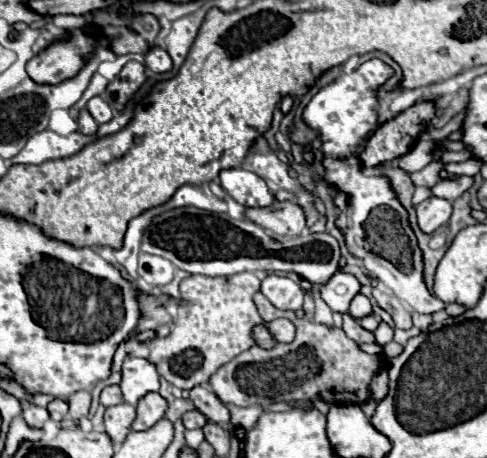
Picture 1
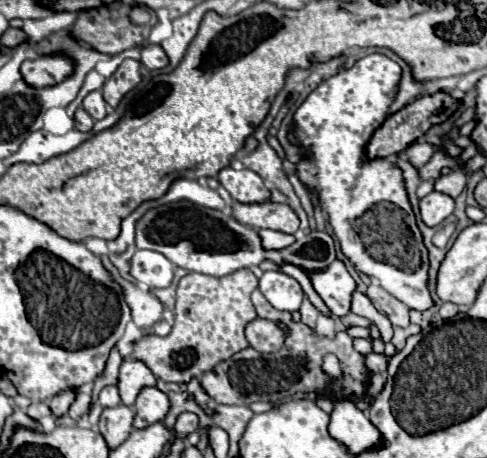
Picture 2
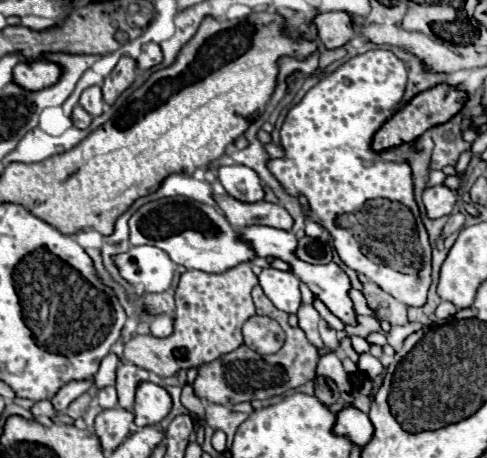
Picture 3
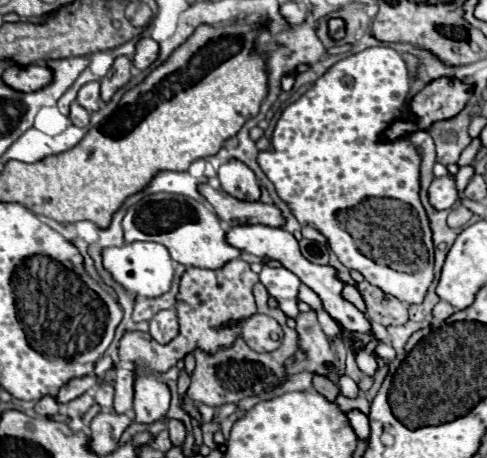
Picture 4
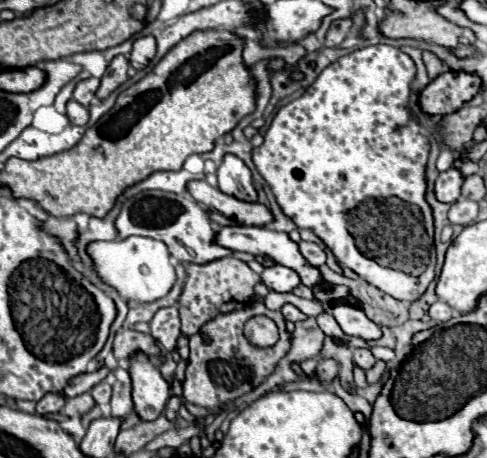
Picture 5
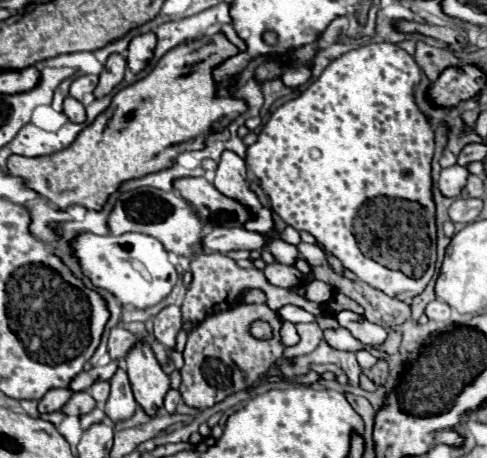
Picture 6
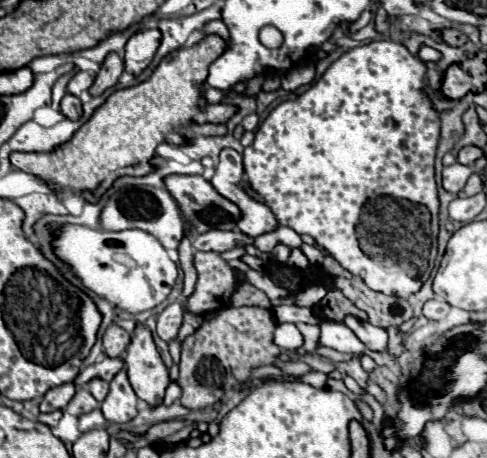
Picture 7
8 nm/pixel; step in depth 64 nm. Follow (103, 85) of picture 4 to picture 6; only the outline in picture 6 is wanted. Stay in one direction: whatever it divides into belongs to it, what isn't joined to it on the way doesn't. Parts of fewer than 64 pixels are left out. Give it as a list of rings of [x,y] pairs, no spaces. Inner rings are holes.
[[[112,54],[106,64],[104,64],[104,70],[100,74],[100,80],[98,80],[98,86],[94,88],[94,96],[96,98],[102,98],[106,96],[108,92],[112,92],[112,88],[116,88],[122,78],[124,78],[124,70],[126,70],[126,60],[120,56],[120,54]]]

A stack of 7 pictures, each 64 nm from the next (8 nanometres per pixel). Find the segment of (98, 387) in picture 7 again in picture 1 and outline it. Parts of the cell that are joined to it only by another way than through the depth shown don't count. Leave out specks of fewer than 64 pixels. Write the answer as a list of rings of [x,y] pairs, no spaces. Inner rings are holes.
[[[106,386],[100,394],[100,404],[104,406],[116,406],[122,402],[122,392],[118,386]]]

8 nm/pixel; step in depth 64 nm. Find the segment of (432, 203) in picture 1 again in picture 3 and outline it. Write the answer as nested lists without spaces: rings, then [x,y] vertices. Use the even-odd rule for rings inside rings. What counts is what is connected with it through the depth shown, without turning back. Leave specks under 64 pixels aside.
[[[438,184],[438,186],[430,186],[424,192],[424,206],[428,210],[430,218],[440,218],[440,216],[448,216],[454,210],[458,196],[454,190],[450,190],[446,184]]]

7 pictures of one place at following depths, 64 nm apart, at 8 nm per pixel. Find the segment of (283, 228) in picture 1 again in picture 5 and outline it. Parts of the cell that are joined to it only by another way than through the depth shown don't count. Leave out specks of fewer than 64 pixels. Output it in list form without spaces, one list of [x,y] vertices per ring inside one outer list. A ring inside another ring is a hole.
[[[192,180],[186,184],[188,194],[208,208],[208,216],[216,226],[268,226],[272,222],[272,214],[262,204],[242,202],[234,196],[222,194],[218,188],[210,186],[206,180]]]

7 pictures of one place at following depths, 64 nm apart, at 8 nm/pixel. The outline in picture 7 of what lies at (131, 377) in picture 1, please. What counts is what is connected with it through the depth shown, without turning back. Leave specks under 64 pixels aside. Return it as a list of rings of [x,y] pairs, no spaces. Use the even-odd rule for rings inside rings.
[[[120,370],[114,380],[110,382],[110,392],[104,398],[100,410],[104,414],[106,420],[114,422],[114,424],[124,424],[128,420],[132,420],[138,414],[138,396],[134,394],[126,370]]]

